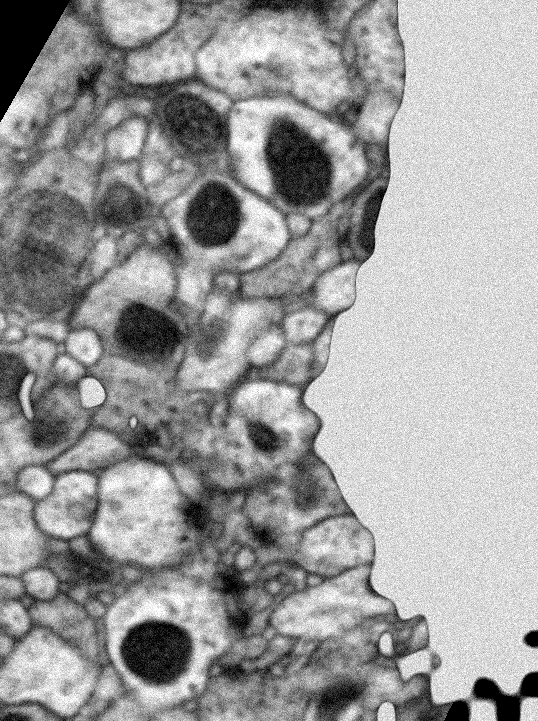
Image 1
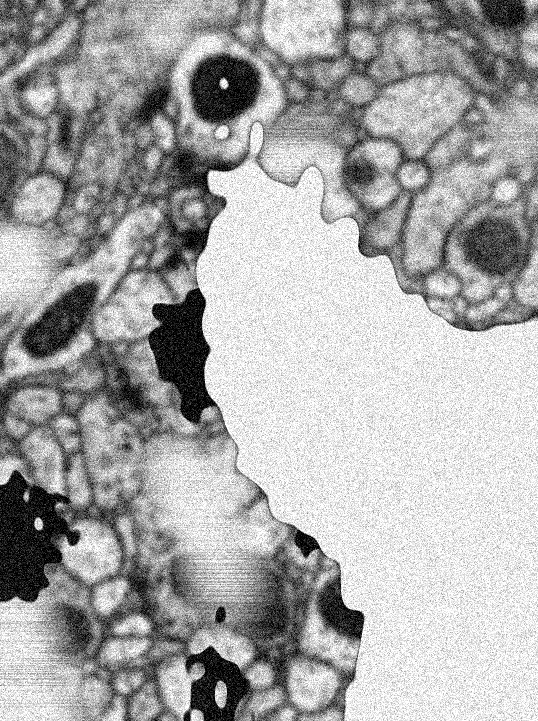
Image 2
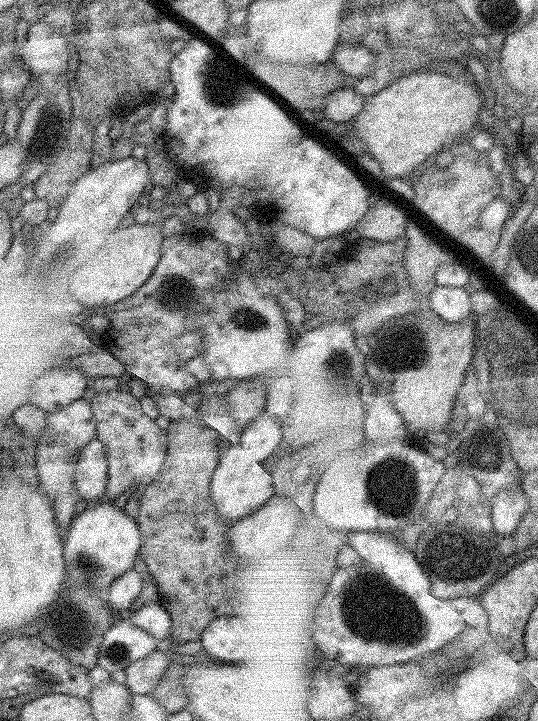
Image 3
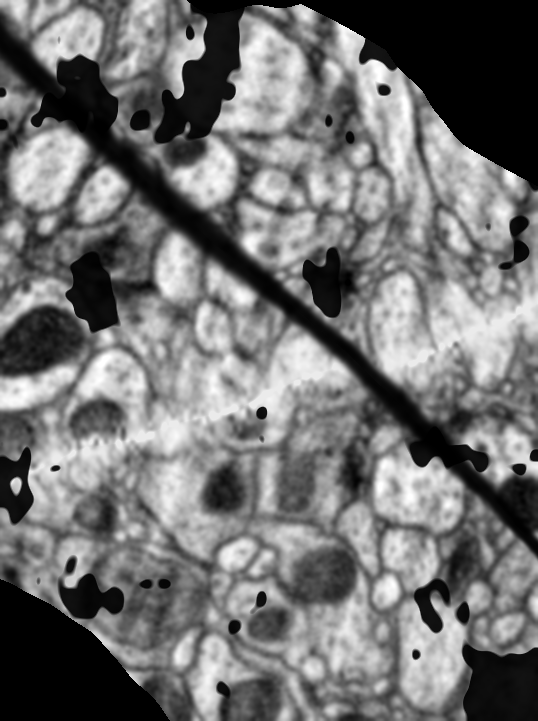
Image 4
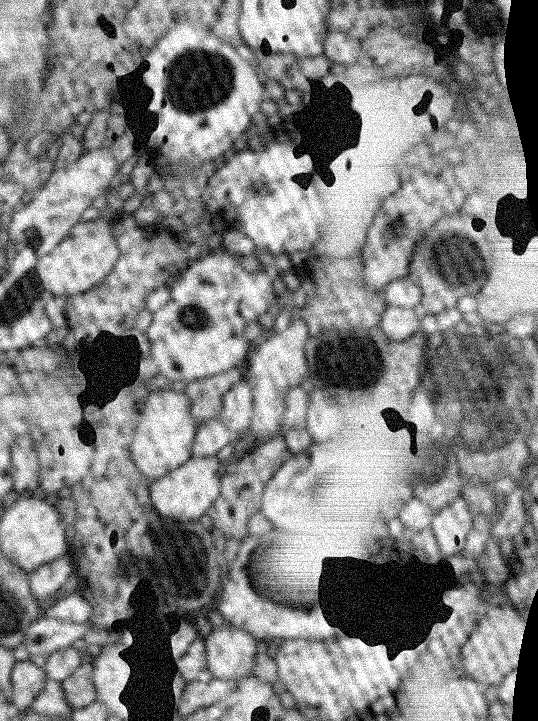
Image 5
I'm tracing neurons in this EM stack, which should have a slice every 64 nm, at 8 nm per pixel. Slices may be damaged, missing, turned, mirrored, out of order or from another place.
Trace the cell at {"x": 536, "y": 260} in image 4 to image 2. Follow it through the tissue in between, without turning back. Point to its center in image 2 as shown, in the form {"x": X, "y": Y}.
{"x": 41, "y": 198}

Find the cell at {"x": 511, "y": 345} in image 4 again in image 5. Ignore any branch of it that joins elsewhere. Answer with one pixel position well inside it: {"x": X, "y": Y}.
{"x": 13, "y": 316}

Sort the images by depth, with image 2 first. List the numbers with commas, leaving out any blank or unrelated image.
2, 5, 1, 3, 4

